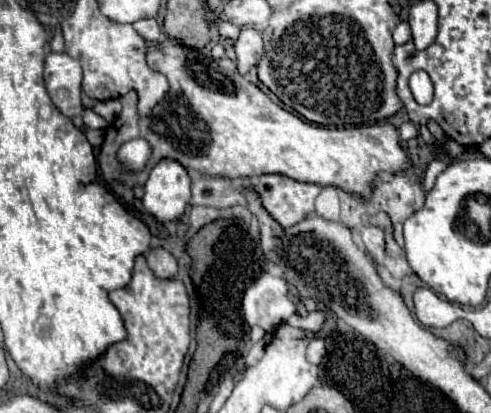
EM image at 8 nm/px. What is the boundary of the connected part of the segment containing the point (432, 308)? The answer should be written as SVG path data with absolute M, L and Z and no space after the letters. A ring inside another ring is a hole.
M430 288L416 290L414 306L416 306L418 320L424 326L446 326L448 324L448 306L456 308L456 304L448 304L448 300L434 296L434 292Z

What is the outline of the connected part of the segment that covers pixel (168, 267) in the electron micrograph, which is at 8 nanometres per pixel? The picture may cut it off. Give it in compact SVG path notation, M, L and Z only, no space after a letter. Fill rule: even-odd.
M156 248L156 250L150 250L148 256L148 266L150 270L158 276L158 278L172 278L178 270L178 264L176 264L176 258L168 252L168 250L162 250L162 248Z

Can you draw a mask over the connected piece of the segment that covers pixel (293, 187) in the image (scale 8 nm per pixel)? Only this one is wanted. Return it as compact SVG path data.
M264 174L256 182L264 208L282 226L292 226L314 212L314 200L320 194L318 184L298 182L282 174Z

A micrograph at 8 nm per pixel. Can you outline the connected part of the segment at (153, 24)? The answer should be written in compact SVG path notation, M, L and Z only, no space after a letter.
M142 18L142 20L134 22L134 28L148 42L158 42L160 40L160 26L154 18Z

